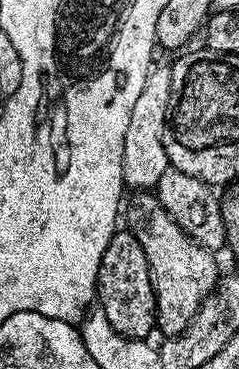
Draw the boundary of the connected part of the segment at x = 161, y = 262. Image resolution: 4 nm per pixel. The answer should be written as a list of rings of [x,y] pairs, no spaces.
[[[139,191],[131,202],[125,205],[126,232],[131,233],[137,243],[141,243],[141,251],[145,251],[151,282],[155,292],[155,323],[158,332],[164,338],[182,334],[187,325],[194,319],[199,305],[216,290],[221,278],[221,270],[215,262],[216,254],[203,249],[190,237],[161,207],[158,197],[151,191]]]

